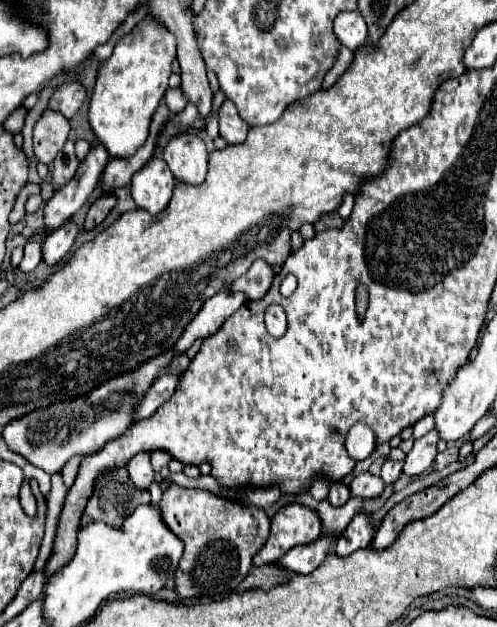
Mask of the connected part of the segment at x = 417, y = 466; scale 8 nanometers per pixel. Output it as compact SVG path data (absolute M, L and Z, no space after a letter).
M433 430L417 438L403 462L403 474L421 476L423 472L427 472L433 464L433 458L437 456L437 442L439 442L439 436Z

